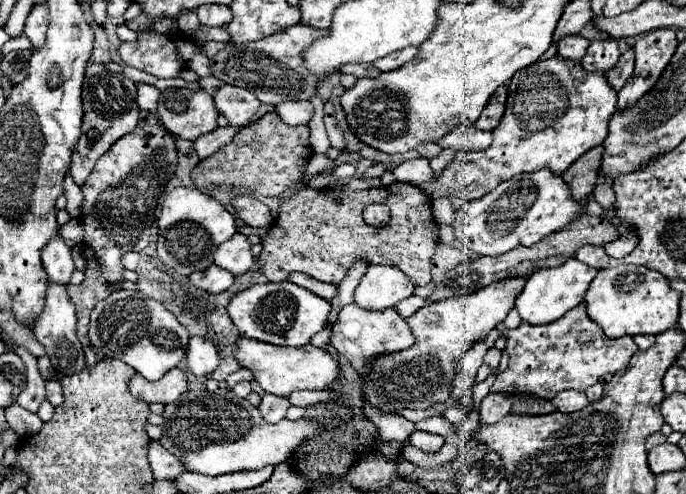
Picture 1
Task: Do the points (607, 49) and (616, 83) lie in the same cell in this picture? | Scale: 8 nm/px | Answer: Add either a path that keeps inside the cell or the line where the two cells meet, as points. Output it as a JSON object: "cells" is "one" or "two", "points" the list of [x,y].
{"cells":"two","points":[[605,74],[607,71],[609,71],[609,69],[612,69],[617,64],[617,61],[619,61],[620,56],[622,55]]}

